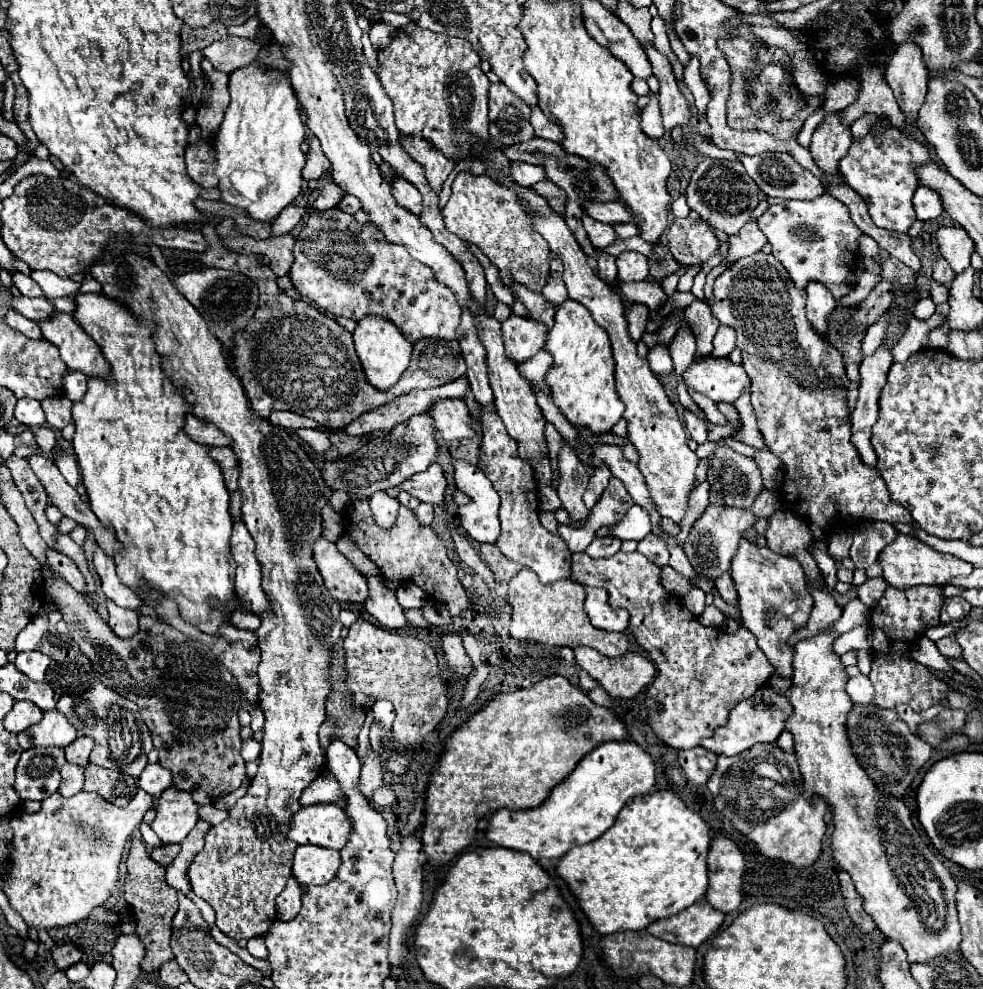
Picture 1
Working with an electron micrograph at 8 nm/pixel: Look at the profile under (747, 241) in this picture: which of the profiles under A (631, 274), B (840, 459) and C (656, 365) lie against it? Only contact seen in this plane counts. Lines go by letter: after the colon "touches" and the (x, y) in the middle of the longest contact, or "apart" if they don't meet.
A: apart
B: touches (743, 257)
C: apart

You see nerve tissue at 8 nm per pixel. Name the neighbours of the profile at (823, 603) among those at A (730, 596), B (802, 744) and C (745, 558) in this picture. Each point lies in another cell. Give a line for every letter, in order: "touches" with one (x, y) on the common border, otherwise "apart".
A: apart
B: touches (829, 625)
C: touches (812, 607)

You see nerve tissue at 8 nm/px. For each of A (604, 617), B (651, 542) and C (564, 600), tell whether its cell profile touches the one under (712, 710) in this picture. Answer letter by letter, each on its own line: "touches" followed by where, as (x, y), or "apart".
A: touches (610, 604)
B: touches (648, 559)
C: touches (577, 582)

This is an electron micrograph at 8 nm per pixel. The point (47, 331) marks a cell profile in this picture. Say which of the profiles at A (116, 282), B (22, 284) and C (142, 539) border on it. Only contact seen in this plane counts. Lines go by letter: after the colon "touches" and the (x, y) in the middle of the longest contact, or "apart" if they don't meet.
A: apart
B: apart
C: touches (98, 346)

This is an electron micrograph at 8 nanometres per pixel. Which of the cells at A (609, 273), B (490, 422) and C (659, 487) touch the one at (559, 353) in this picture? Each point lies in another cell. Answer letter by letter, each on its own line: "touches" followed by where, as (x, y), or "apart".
A: apart
B: apart
C: touches (610, 346)

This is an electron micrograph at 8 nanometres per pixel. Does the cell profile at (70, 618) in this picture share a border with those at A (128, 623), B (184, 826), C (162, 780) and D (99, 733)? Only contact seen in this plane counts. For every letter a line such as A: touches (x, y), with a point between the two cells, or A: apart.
A: touches (120, 636)
B: touches (188, 792)
C: touches (169, 769)
D: touches (136, 706)

